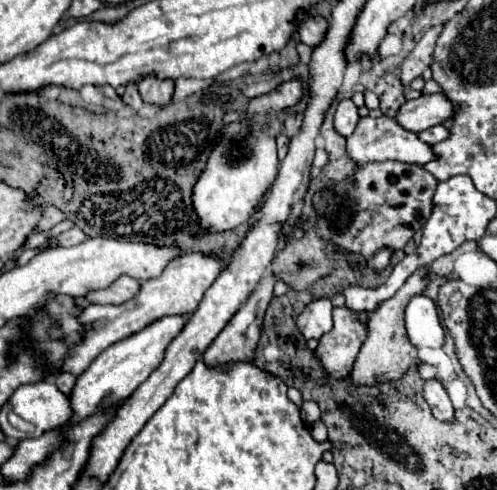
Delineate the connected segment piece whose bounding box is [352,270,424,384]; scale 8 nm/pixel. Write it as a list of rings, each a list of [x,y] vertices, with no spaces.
[[[416,270],[404,286],[386,302],[378,306],[378,310],[368,320],[368,336],[360,348],[360,354],[354,362],[352,376],[364,384],[364,380],[376,380],[376,376],[388,376],[388,380],[399,380],[411,366],[417,366],[420,362],[415,347],[409,342],[406,328],[404,328],[404,308],[408,300],[424,290],[424,270]]]

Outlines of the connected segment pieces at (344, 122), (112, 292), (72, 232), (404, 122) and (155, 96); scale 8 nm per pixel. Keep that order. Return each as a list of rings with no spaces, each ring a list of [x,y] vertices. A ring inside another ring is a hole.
[[[342,100],[336,108],[336,114],[334,114],[334,128],[340,136],[348,138],[354,128],[358,124],[358,108],[354,106],[352,100]]]
[[[120,276],[116,282],[112,282],[104,290],[90,290],[86,294],[90,304],[122,304],[124,300],[130,300],[140,290],[140,282],[130,276]]]
[[[70,228],[70,230],[66,230],[66,232],[62,232],[62,234],[56,236],[56,240],[58,240],[60,246],[76,246],[76,244],[84,242],[86,238],[88,236],[84,236],[84,232],[80,232],[80,228]]]
[[[430,94],[410,100],[402,104],[396,114],[398,124],[404,130],[416,134],[424,128],[430,128],[432,124],[442,124],[448,118],[452,118],[452,104],[448,104],[448,100],[444,100],[442,94]]]
[[[150,74],[138,82],[138,90],[140,90],[140,96],[144,102],[164,106],[172,100],[174,82],[170,78],[162,80],[162,78],[156,78],[156,74]]]

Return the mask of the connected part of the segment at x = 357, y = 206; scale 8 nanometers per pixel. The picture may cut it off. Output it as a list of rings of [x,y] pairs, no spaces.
[[[372,162],[358,166],[350,178],[314,194],[318,212],[314,230],[322,240],[336,244],[340,252],[356,256],[356,266],[362,266],[382,248],[402,250],[412,240],[432,214],[432,192],[436,186],[436,178],[416,164]]]

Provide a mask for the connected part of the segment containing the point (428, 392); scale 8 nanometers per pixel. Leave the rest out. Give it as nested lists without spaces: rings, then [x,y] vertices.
[[[432,378],[432,380],[426,380],[424,382],[424,398],[426,402],[430,404],[432,408],[432,414],[438,418],[438,420],[452,420],[454,416],[454,408],[452,408],[452,402],[444,390],[444,386]]]

